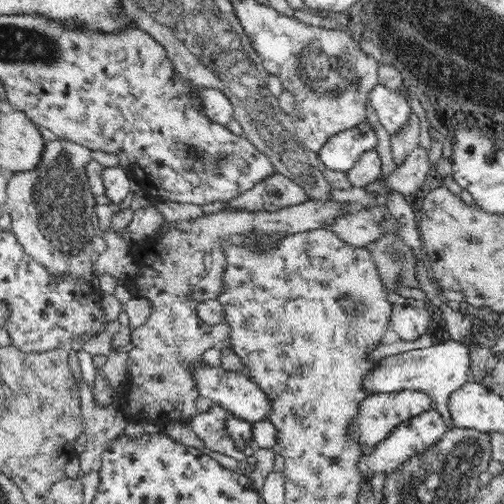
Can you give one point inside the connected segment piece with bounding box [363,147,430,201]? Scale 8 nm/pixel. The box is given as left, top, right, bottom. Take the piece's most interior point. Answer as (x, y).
(408, 177)

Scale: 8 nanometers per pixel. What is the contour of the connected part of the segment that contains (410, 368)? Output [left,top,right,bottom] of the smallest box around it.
[363,318,499,429]

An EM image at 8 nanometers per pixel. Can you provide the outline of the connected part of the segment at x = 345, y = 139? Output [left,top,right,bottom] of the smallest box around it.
[317,120,376,172]

